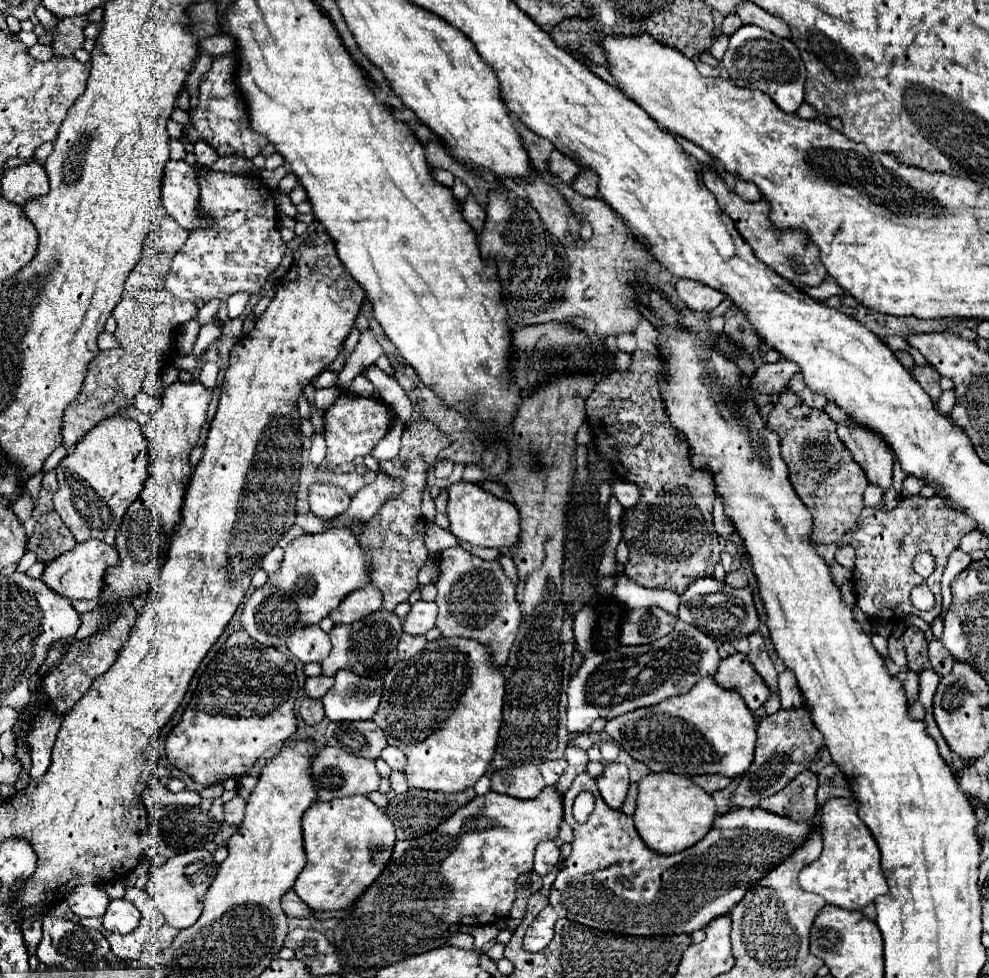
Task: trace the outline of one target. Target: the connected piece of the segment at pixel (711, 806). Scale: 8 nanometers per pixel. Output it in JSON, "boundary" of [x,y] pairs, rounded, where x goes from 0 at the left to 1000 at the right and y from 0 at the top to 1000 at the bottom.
{"boundary":[[[657,789],[645,800],[645,818],[639,836],[653,865],[663,873],[677,875],[702,865],[716,853],[724,836],[724,822],[720,814],[716,814],[710,806],[704,806],[704,802],[694,793]]]}

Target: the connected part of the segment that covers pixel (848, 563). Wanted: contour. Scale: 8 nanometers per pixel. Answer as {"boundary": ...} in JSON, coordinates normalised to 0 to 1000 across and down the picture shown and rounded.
{"boundary":[[[851,558],[845,564],[845,575],[849,579],[855,579],[855,583],[863,583],[863,573],[866,573],[866,566],[863,566],[863,560],[861,558]]]}

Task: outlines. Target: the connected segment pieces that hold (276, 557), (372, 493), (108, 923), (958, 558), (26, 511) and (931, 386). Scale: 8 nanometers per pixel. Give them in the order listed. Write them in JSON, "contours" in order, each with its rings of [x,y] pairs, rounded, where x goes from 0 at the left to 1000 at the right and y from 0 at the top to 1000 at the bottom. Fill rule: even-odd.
{"contours":[[[[279,558],[277,562],[273,562],[273,564],[267,569],[267,573],[265,573],[265,583],[269,583],[271,587],[277,587],[277,585],[283,581],[285,571],[287,571],[287,562]]],[[[382,483],[380,491],[376,495],[362,501],[362,505],[356,509],[354,519],[336,532],[336,538],[358,540],[356,538],[358,532],[372,534],[386,519],[386,515],[390,515],[390,511],[406,505],[406,501],[408,501],[408,495],[402,493],[402,489],[396,489],[396,487]]],[[[113,920],[107,935],[103,937],[103,947],[109,953],[117,953],[117,955],[131,955],[140,949],[142,945],[142,933],[138,930],[138,926],[129,920]]],[[[967,562],[967,564],[959,571],[959,575],[952,588],[952,626],[954,632],[959,625],[959,620],[961,620],[961,616],[963,616],[961,597],[963,597],[963,593],[965,593],[973,583],[979,581],[982,576],[982,570],[979,569],[979,566],[973,566],[971,562]]],[[[28,505],[20,507],[20,511],[14,513],[14,526],[16,526],[22,534],[26,534],[26,532],[32,528],[32,521],[34,521],[34,517],[32,517],[32,511],[30,511]]],[[[926,374],[922,378],[922,384],[932,393],[932,397],[940,403],[940,407],[946,411],[948,405],[952,403],[952,397],[950,397],[950,382],[944,378],[944,376],[932,376],[932,374]]]]}

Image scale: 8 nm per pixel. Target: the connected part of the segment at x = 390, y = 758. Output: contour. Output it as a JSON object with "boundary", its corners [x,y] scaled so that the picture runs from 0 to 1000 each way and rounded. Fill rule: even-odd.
{"boundary":[[[390,763],[390,765],[386,767],[386,777],[388,777],[396,787],[408,787],[408,783],[411,783],[411,773],[408,773],[402,765],[398,765],[398,763]]]}

